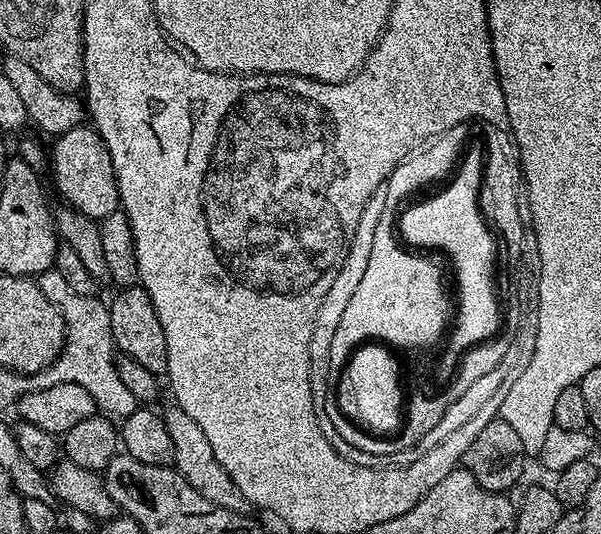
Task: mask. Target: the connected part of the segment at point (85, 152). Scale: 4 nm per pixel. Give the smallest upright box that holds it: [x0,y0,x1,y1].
[49,126,120,221]

